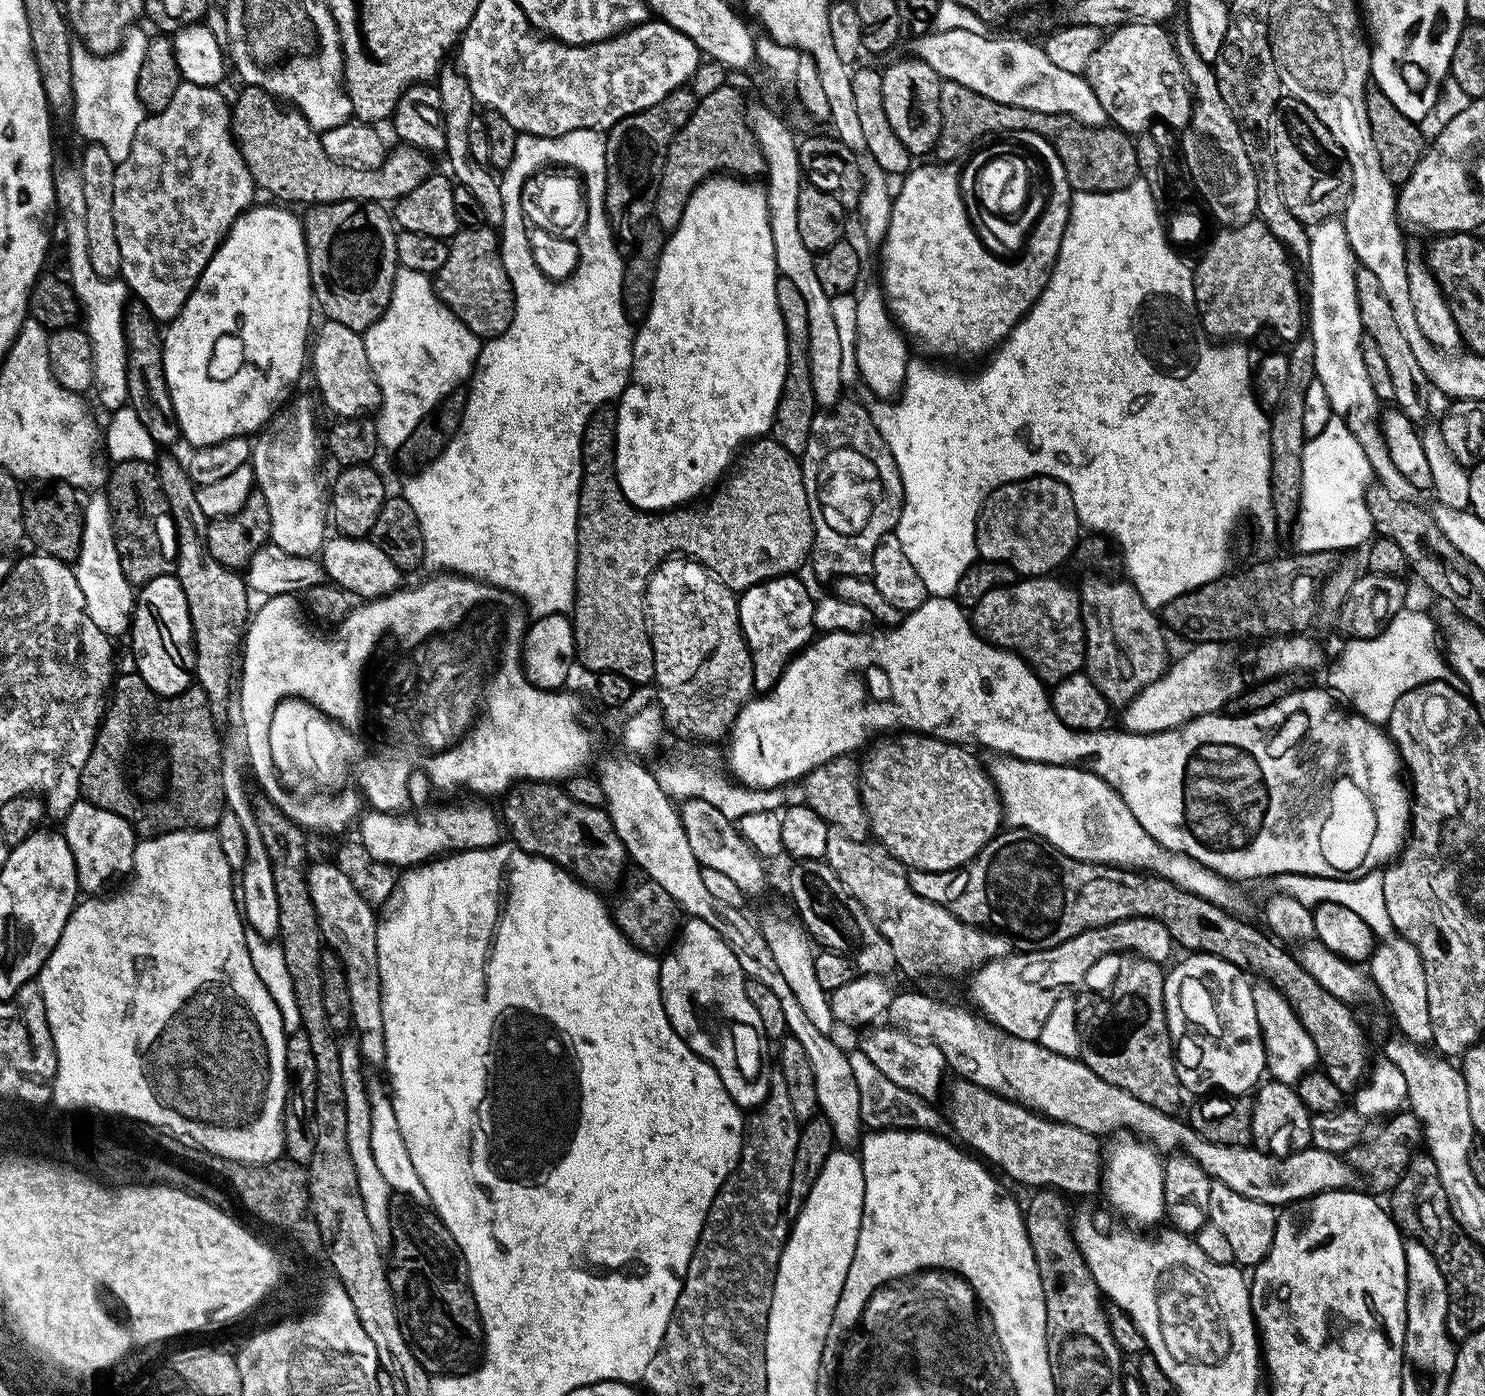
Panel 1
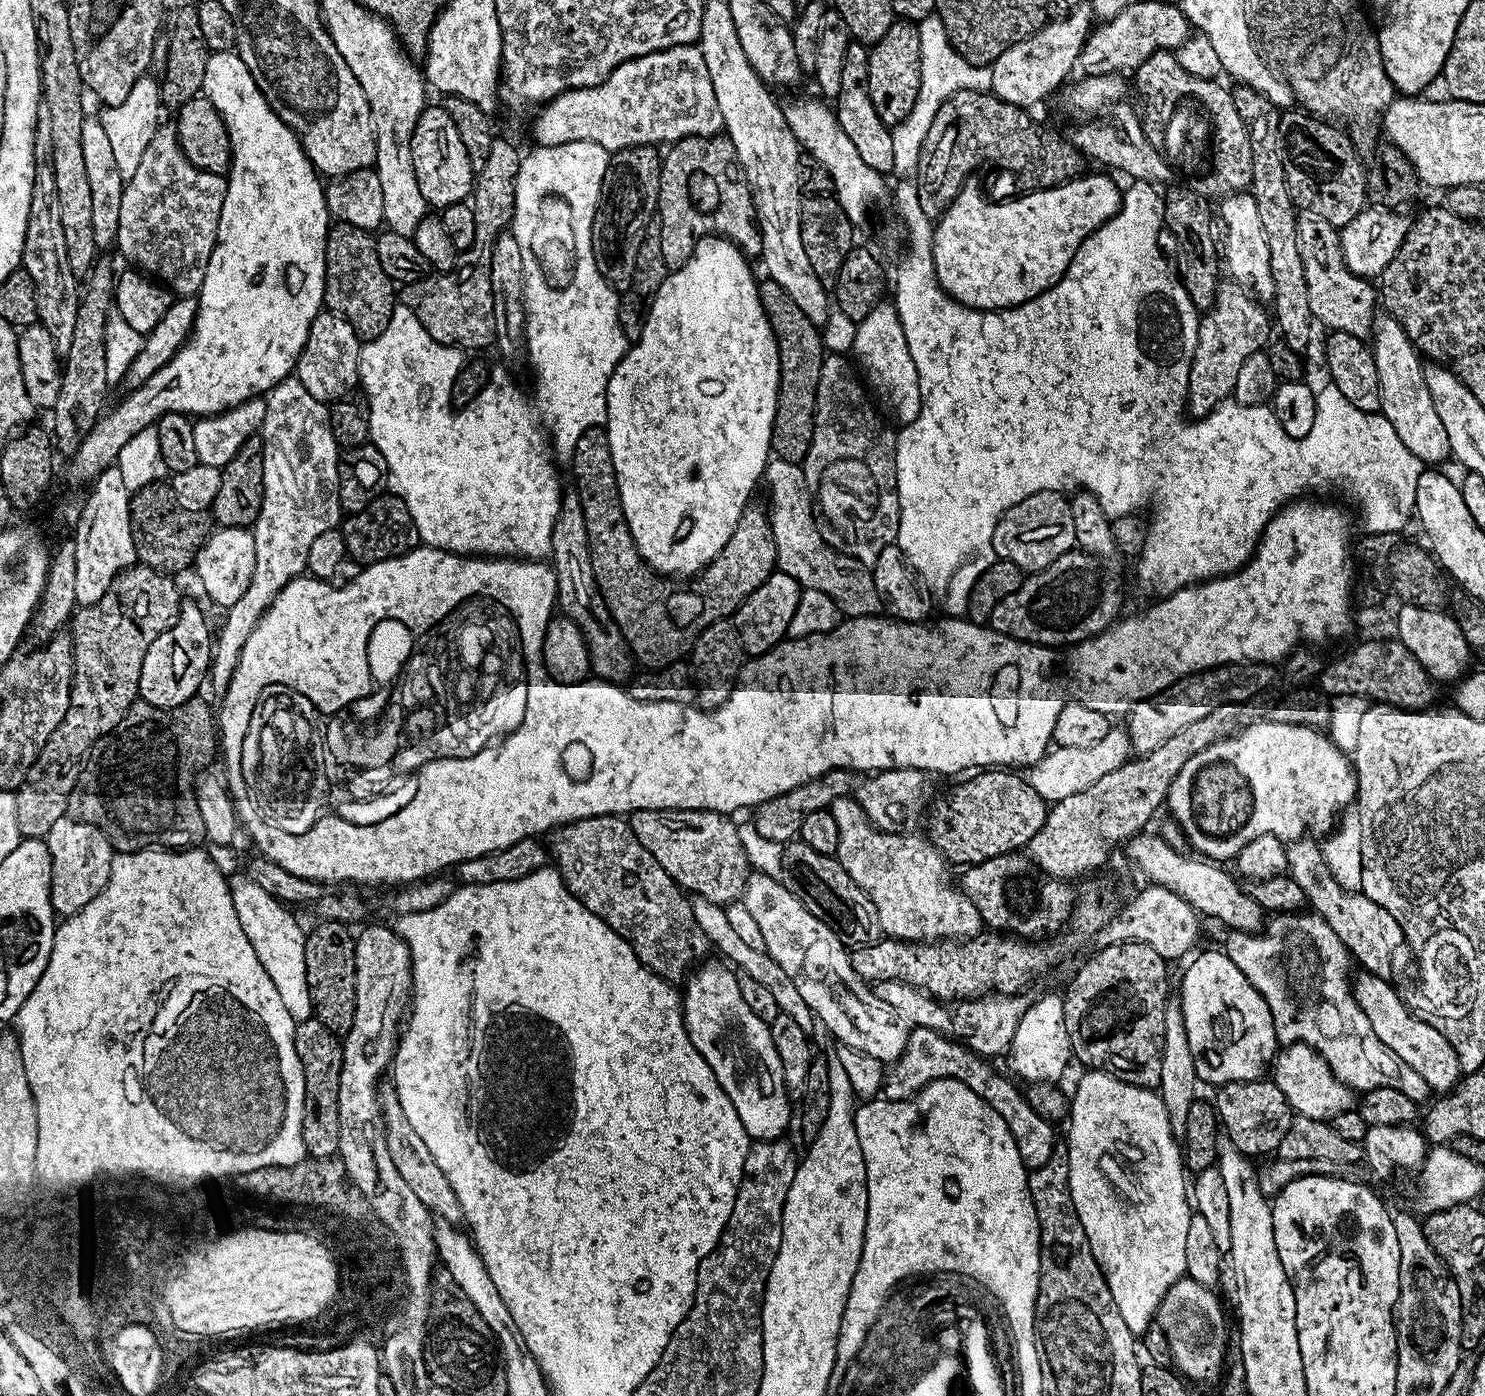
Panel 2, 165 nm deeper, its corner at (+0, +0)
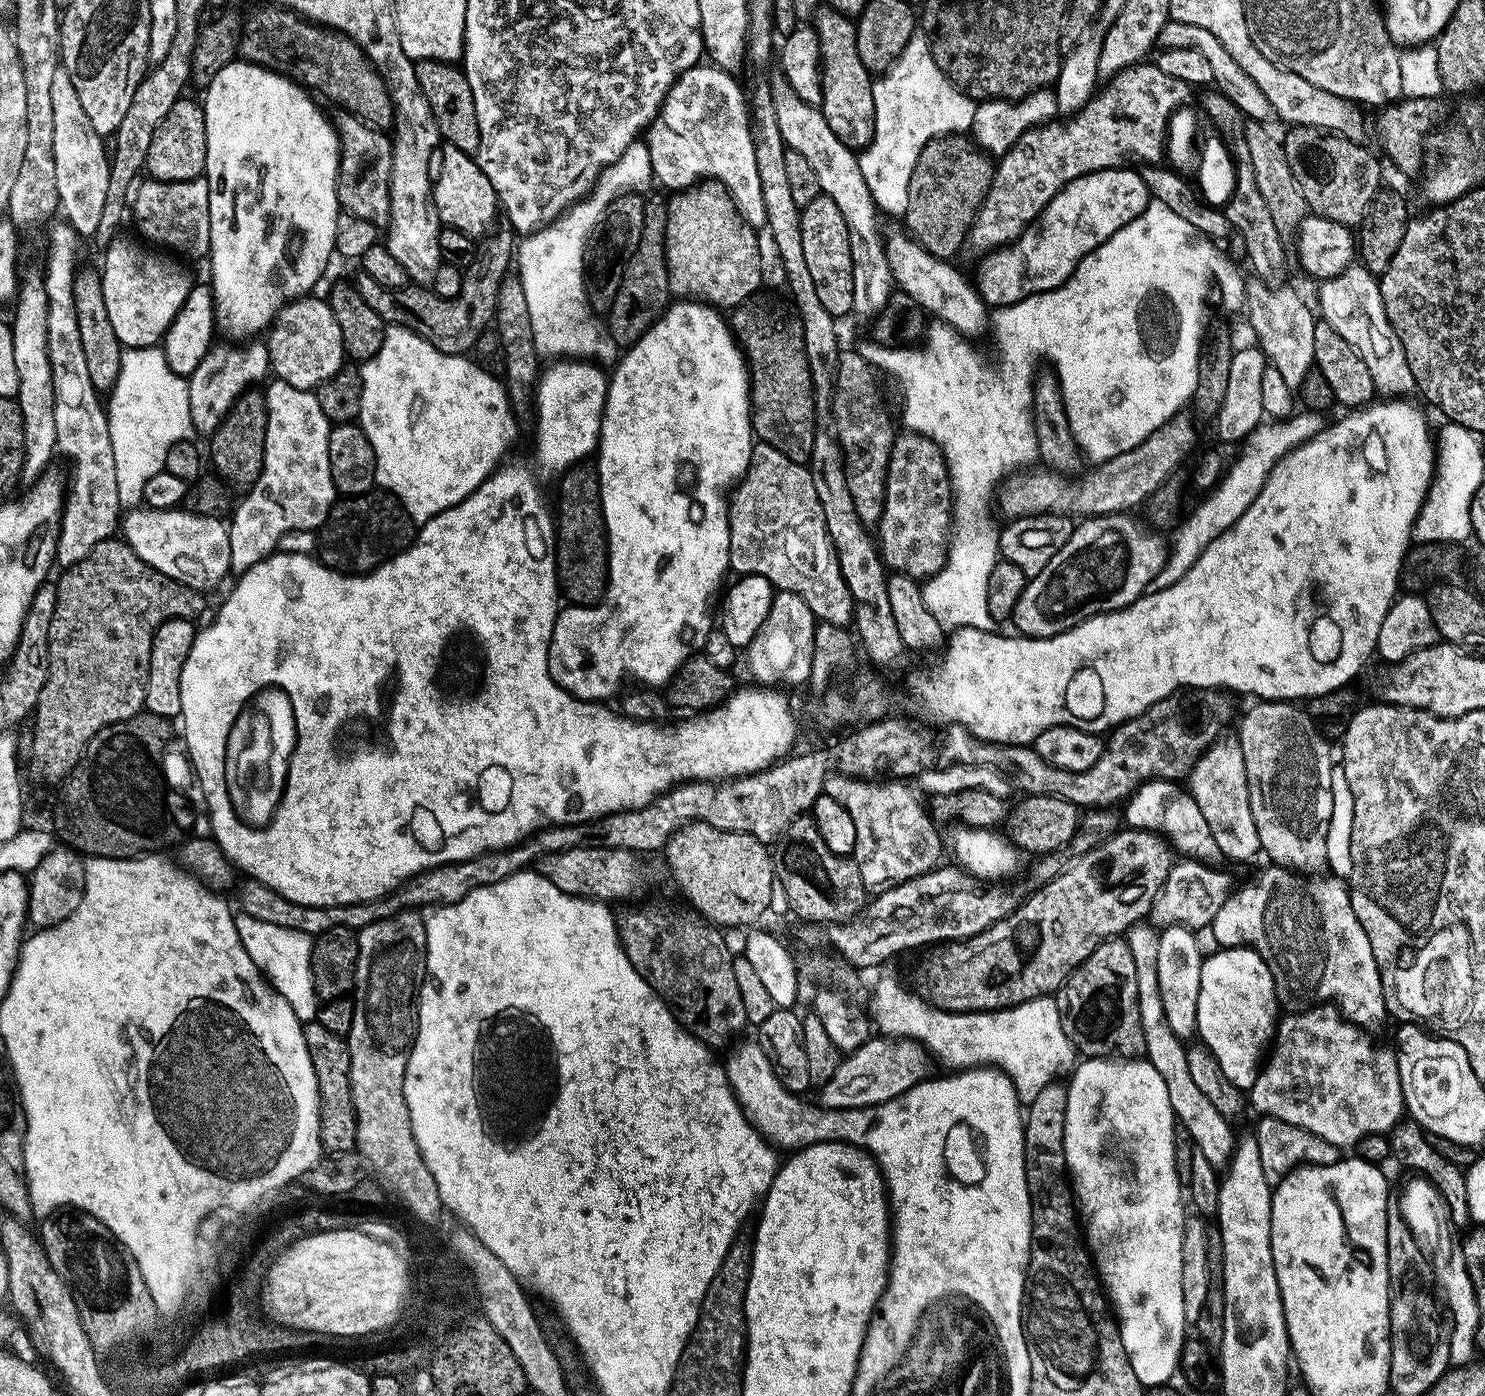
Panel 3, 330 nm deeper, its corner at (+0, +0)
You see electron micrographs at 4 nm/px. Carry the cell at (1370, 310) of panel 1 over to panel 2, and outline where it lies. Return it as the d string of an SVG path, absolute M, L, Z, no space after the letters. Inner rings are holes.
M1304 214L1297 219L1296 229L1298 230L1298 254L1302 254L1302 270L1306 270L1306 295L1310 298L1313 321L1321 320L1328 330L1354 334L1361 338L1371 337L1378 320L1378 315L1376 316L1378 292L1371 279L1354 275L1346 266L1337 225Z

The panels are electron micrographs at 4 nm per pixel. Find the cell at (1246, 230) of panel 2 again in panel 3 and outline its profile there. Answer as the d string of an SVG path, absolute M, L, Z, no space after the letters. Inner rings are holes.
M1255 278L1247 281L1244 289L1244 300L1248 304L1248 324L1252 327L1252 332L1256 335L1255 343L1261 352L1264 353L1267 363L1274 369L1278 370L1278 374L1282 374L1282 379L1286 382L1286 386L1290 386L1294 390L1299 390L1302 386L1302 380L1306 378L1308 371L1315 365L1314 358L1314 326L1317 317L1312 316L1310 309L1304 305L1304 300L1289 286L1273 286L1264 284L1261 280Z

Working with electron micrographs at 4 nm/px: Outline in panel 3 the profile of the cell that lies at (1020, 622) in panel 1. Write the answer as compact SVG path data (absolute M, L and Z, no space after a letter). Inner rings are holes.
M1109 514L1081 519L1073 527L1070 538L1054 558L1037 576L1029 579L1018 606L1014 606L1011 623L1016 624L1015 631L1022 636L1057 636L1081 624L1086 618L1103 612L1113 612L1119 608L1130 607L1136 599L1149 591L1153 578L1168 561L1169 545L1161 533L1147 523L1135 520L1132 514Z

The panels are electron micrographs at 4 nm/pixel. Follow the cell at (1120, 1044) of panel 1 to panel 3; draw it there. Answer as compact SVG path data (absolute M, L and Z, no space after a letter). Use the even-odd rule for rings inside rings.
M1127 939L1103 940L1086 962L1072 971L1068 981L1060 987L1055 997L1062 1018L1062 1030L1070 1038L1077 1053L1088 1058L1140 1058L1144 1056L1142 1022L1138 1018L1138 978L1134 974L1134 958L1130 954Z

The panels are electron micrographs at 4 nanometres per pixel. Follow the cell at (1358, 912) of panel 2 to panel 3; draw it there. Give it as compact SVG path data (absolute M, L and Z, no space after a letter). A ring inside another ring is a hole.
M1266 700L1256 702L1256 705L1245 714L1240 720L1238 728L1240 737L1243 761L1246 766L1246 782L1249 783L1250 811L1253 814L1254 824L1258 830L1258 838L1261 839L1261 849L1263 855L1268 855L1273 865L1281 868L1291 868L1292 871L1301 874L1320 874L1325 871L1328 859L1326 858L1326 834L1330 830L1330 814L1334 810L1334 794L1332 793L1332 761L1333 745L1316 728L1316 723L1312 721L1307 711L1303 707L1287 700Z

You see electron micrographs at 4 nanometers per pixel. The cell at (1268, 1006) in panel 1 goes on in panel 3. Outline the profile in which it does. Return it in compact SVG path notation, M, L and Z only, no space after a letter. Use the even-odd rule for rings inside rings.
M1267 866L1245 888L1237 887L1222 910L1214 914L1210 933L1220 948L1252 948L1270 966L1276 999L1285 1013L1303 1012L1331 1002L1345 1020L1357 1028L1373 1030L1389 1019L1384 1005L1384 981L1376 965L1370 938L1352 909L1350 888L1331 874L1301 874L1291 868Z

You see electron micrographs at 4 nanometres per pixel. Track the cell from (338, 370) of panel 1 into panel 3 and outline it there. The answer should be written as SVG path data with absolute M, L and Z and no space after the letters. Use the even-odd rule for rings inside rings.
M316 294L301 296L298 300L290 301L276 316L267 333L266 343L268 345L268 363L275 379L285 380L290 386L315 390L320 387L322 382L326 382L326 378L338 374L338 370L345 367L346 364L342 329L338 327L338 318L334 318L334 310L328 305L327 299L320 297L319 300Z

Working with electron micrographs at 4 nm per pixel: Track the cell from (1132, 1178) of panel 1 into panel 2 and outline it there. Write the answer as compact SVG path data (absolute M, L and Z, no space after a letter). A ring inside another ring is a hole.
M1088 1070L1083 1074L1085 1076L1076 1084L1076 1093L1070 1096L1070 1111L1066 1116L1066 1121L1068 1120L1066 1155L1070 1166L1070 1194L1074 1198L1074 1210L1078 1214L1078 1222L1082 1222L1082 1230L1086 1230L1090 1250L1094 1254L1098 1266L1104 1272L1106 1282L1110 1286L1110 1294L1114 1298L1114 1306L1118 1306L1118 1314L1122 1314L1122 1322L1126 1322L1126 1326L1130 1326L1133 1334L1143 1334L1153 1323L1166 1290L1170 1290L1170 1286L1186 1273L1186 1233L1190 1227L1190 1218L1194 1208L1190 1203L1189 1185L1184 1185L1186 1169L1182 1148L1178 1143L1178 1138L1172 1133L1170 1118L1166 1114L1166 1106L1162 1102L1159 1091L1127 1084L1114 1078L1108 1072Z

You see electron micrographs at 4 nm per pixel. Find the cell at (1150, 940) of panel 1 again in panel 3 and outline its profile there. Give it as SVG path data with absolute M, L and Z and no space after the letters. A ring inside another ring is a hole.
M1187 858L1173 863L1162 890L1152 903L1151 923L1161 929L1168 928L1171 924L1182 924L1185 928L1193 930L1207 929L1212 923L1214 914L1222 910L1222 902L1226 902L1234 891L1231 878L1216 867L1220 866Z

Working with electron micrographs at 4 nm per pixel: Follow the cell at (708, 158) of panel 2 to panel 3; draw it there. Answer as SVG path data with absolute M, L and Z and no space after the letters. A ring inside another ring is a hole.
M700 182L691 190L680 190L667 197L666 242L668 291L676 298L699 298L717 310L731 310L761 291L764 268L760 265L760 240L757 229L744 221L736 209L731 192L719 182Z

